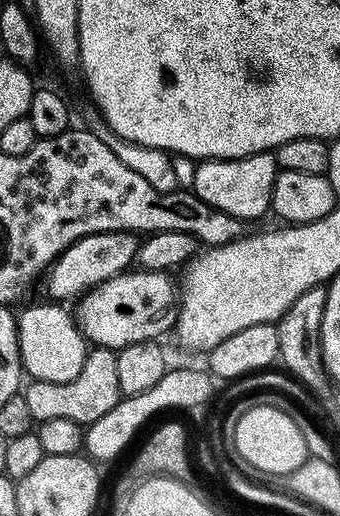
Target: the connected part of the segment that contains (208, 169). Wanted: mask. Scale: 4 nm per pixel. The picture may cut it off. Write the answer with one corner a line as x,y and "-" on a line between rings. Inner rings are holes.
271,151
259,152
240,159
201,161
192,178
191,191
214,209
232,214
243,222
249,222
268,212
271,202
272,186
280,169

